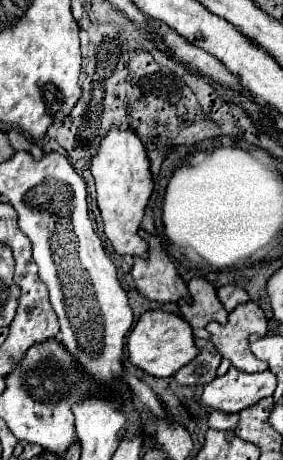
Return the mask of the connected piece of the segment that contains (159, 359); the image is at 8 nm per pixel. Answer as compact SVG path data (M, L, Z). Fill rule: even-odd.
M146 311L134 329L128 335L128 355L130 361L140 367L144 373L154 377L172 377L180 367L190 363L198 355L198 347L194 345L194 335L180 315L166 311Z

